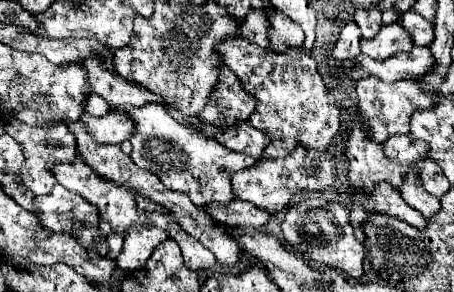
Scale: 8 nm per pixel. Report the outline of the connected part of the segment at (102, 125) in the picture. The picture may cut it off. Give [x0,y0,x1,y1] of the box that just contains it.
[80,111,134,145]

